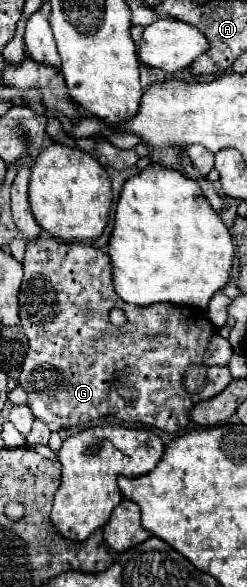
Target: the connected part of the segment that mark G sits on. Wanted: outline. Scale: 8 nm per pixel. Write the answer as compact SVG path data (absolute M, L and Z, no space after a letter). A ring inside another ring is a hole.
M43 236L27 244L23 260L23 284L19 294L21 328L27 336L27 358L21 368L19 384L29 394L29 408L37 420L43 420L51 432L77 426L87 420L115 416L123 422L139 422L147 428L179 432L189 424L189 412L199 400L217 396L231 380L229 368L213 366L207 370L207 386L201 394L189 394L183 386L183 374L191 364L201 364L211 336L217 332L207 312L201 308L181 308L175 304L155 304L153 308L133 308L121 300L113 288L111 258L91 244L63 244ZM119 306L127 314L127 324L113 330L109 310Z

